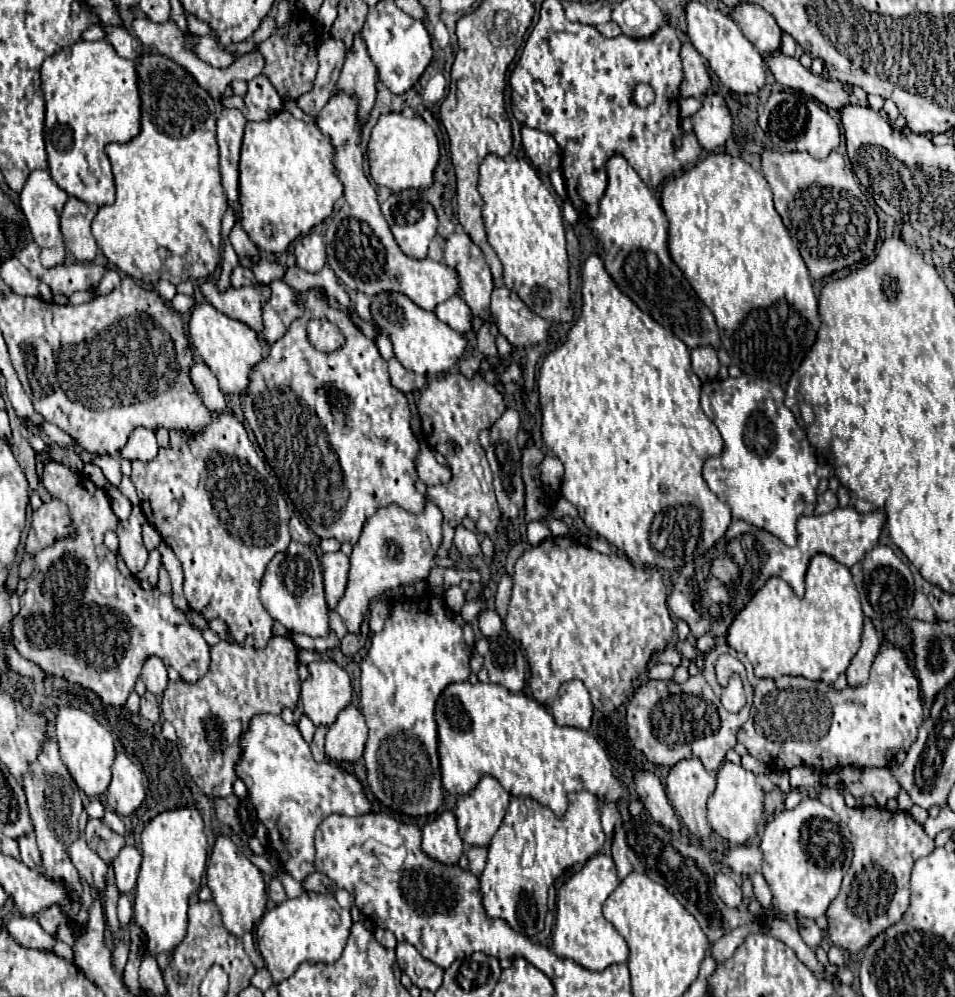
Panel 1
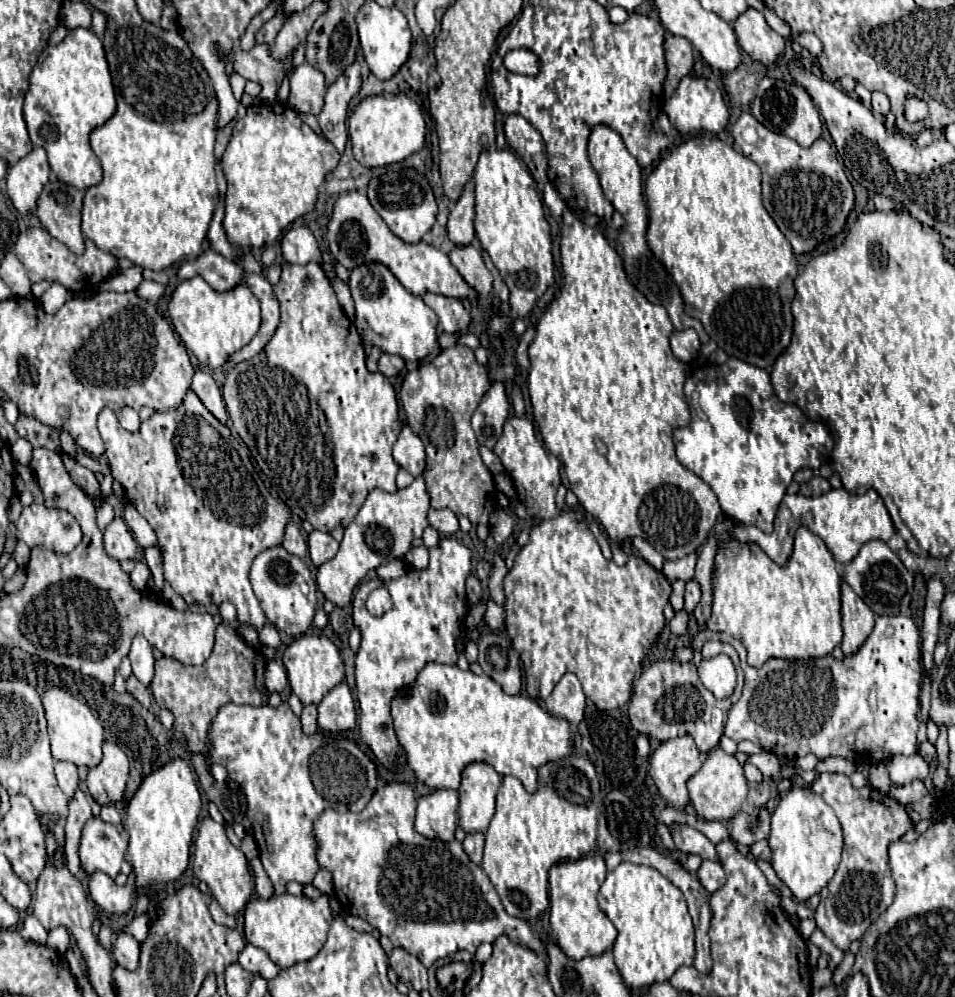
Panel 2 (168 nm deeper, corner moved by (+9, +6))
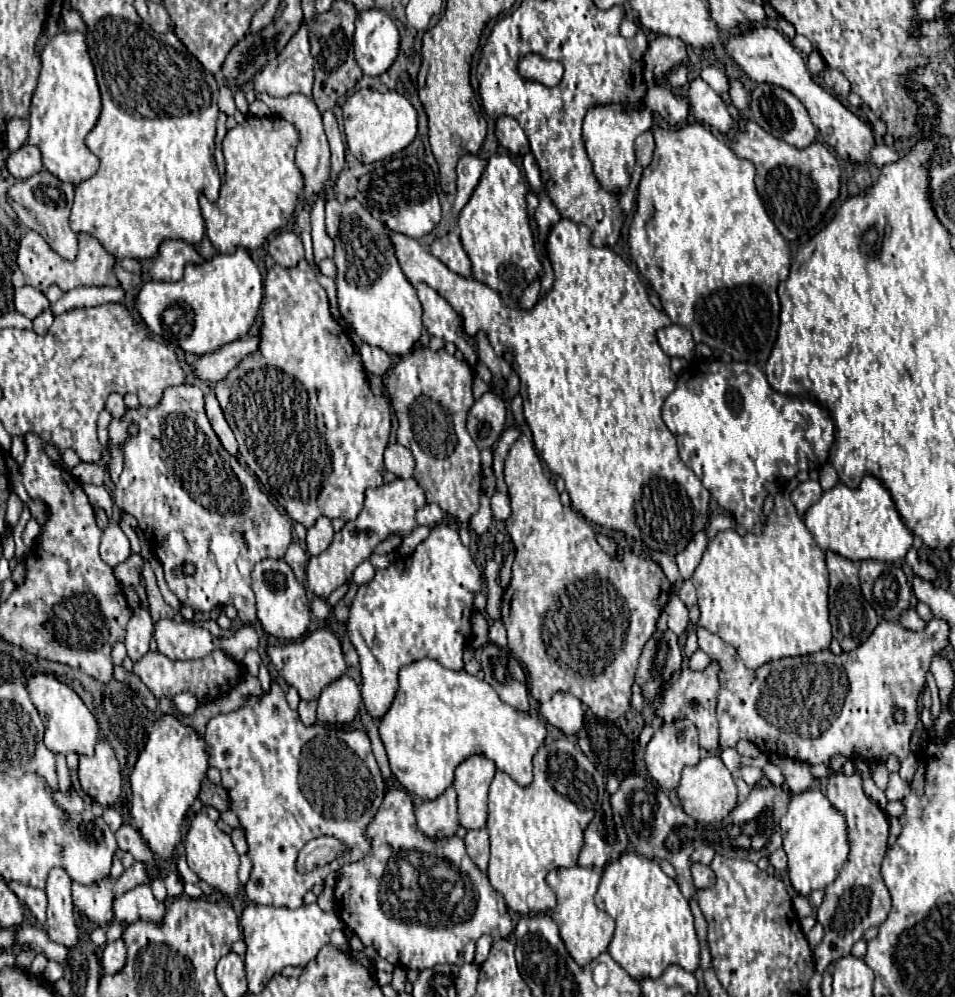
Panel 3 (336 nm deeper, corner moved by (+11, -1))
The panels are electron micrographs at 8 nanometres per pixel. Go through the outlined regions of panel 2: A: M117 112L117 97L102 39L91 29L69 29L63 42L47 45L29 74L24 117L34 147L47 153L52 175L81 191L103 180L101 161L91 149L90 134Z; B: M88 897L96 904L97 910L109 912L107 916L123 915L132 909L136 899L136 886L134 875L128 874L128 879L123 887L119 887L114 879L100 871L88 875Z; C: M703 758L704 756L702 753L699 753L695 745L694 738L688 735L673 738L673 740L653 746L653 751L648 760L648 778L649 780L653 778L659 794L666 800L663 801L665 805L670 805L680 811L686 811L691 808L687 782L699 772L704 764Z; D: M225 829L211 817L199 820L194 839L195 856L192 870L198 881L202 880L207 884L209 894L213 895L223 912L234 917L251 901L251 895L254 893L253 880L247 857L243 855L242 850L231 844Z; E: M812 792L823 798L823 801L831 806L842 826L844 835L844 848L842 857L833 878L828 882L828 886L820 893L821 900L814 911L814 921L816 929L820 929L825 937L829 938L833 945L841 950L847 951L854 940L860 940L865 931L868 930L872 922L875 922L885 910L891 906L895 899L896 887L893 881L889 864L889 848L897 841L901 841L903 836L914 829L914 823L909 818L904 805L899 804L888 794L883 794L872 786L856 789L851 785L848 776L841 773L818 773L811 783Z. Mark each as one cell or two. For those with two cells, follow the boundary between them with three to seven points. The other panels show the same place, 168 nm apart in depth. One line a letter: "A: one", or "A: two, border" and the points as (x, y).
A: one
B: one
C: one
D: one
E: one

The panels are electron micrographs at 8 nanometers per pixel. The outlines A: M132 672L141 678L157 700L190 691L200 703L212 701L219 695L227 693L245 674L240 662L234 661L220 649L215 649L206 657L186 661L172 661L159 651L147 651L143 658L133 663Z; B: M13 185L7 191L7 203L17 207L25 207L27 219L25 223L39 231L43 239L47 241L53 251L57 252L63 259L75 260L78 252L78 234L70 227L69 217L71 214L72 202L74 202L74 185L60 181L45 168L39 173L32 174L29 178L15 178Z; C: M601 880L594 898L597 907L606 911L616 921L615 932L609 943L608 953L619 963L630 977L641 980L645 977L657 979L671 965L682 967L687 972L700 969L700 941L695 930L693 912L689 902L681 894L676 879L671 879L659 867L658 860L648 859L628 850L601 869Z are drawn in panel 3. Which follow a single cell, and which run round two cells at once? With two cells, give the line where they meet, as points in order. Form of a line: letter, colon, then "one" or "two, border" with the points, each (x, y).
A: one
B: one
C: one

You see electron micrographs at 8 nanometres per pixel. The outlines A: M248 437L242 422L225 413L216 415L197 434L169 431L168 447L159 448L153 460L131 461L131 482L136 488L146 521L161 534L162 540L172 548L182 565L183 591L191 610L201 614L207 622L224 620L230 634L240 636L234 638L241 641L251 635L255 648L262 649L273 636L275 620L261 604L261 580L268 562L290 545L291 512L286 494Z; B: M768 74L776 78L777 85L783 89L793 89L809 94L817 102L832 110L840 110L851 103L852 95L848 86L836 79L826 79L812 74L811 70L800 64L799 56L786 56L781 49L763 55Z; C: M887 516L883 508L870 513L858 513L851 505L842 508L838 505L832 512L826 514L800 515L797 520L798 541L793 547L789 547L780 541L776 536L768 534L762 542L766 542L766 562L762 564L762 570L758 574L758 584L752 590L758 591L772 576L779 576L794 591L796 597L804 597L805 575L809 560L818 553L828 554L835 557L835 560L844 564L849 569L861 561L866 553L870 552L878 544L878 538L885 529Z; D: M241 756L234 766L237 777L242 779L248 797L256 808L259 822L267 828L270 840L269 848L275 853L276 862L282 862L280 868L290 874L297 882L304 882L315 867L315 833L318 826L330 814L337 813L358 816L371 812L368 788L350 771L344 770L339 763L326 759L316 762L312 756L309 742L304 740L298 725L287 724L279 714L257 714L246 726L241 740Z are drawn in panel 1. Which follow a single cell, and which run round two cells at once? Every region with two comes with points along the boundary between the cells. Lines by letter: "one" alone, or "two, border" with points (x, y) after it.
A: one
B: one
C: one
D: one

